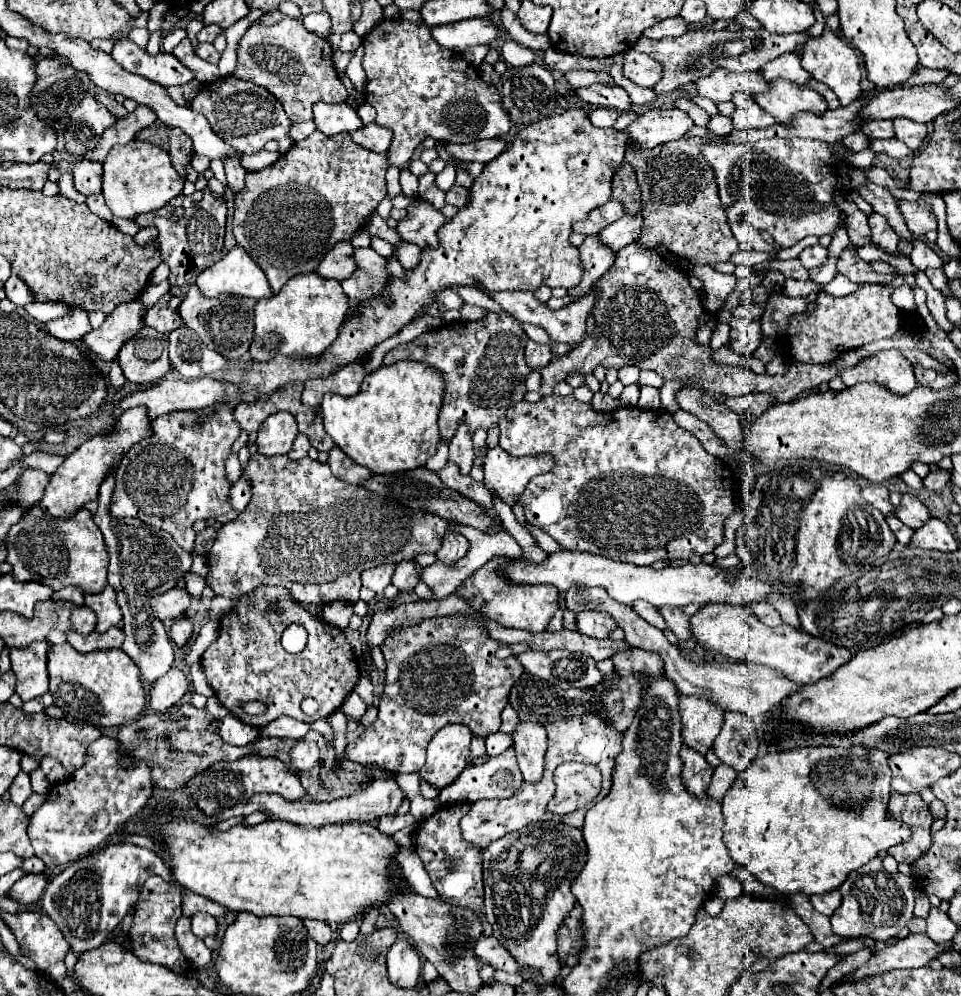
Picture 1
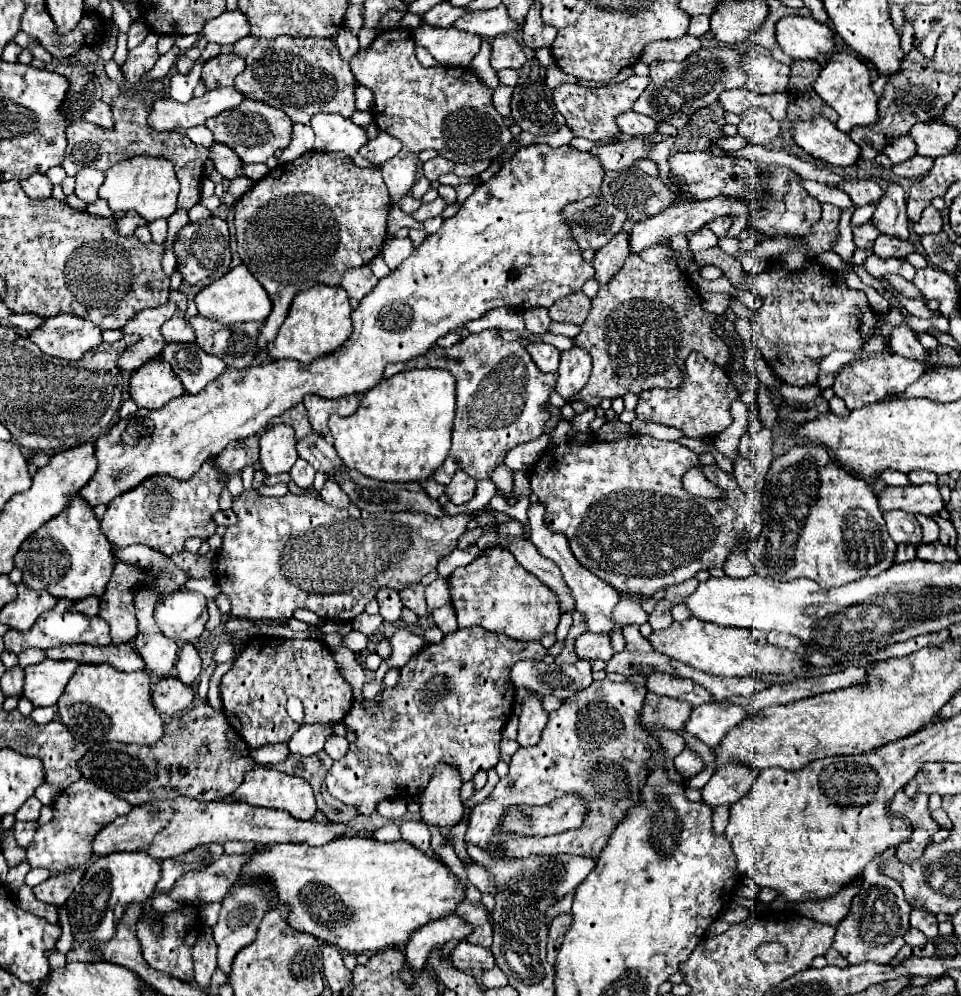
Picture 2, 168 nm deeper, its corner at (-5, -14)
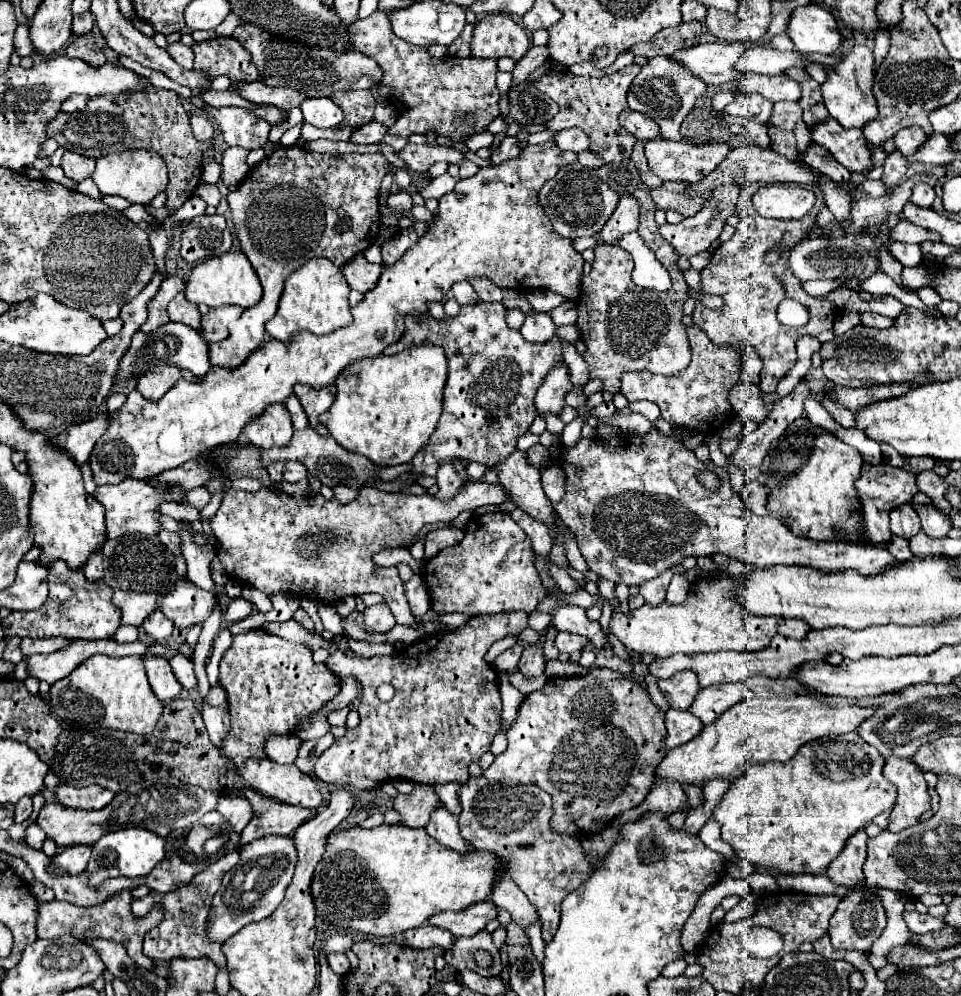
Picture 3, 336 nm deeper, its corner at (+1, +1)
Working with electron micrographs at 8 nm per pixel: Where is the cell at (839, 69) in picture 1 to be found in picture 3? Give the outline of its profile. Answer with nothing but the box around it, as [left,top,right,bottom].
[820,45,878,127]

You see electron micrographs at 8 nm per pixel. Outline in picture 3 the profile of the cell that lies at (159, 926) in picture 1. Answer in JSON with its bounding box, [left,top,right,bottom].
[132,851,238,965]

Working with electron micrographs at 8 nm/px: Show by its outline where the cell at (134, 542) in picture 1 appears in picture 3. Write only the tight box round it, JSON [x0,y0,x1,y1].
[140,613,174,641]

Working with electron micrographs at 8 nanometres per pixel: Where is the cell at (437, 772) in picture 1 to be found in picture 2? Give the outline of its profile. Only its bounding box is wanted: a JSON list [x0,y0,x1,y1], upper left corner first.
[420,764,464,828]

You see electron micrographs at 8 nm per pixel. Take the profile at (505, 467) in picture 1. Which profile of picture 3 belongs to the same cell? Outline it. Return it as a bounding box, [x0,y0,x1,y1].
[422,511,546,613]

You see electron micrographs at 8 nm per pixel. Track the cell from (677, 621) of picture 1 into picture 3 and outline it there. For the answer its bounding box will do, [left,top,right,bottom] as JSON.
[640,569,674,607]

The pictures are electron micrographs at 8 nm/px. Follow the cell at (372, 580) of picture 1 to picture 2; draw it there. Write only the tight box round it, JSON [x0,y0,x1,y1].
[376,590,402,622]

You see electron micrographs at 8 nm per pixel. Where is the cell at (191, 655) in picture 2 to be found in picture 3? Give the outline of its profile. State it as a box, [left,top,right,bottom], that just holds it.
[170,653,196,689]

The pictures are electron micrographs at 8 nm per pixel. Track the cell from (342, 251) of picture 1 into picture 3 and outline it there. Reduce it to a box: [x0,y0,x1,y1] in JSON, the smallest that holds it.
[342,253,382,293]

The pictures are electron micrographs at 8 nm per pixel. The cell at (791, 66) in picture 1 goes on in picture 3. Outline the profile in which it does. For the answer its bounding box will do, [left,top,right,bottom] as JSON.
[674,43,746,85]

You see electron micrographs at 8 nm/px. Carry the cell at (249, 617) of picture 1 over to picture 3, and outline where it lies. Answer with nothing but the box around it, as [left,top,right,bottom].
[220,629,340,763]

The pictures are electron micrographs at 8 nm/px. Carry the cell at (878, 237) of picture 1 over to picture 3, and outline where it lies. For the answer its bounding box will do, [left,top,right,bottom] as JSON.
[882,151,908,191]

